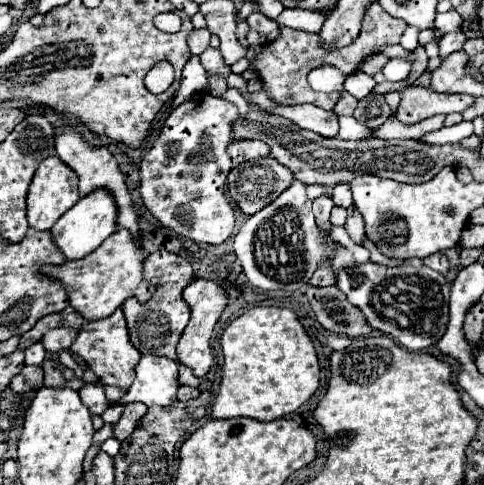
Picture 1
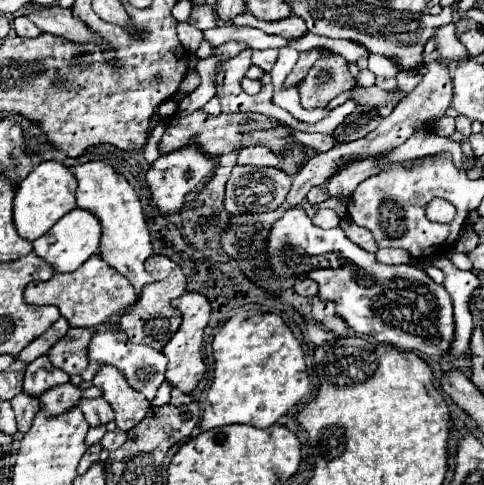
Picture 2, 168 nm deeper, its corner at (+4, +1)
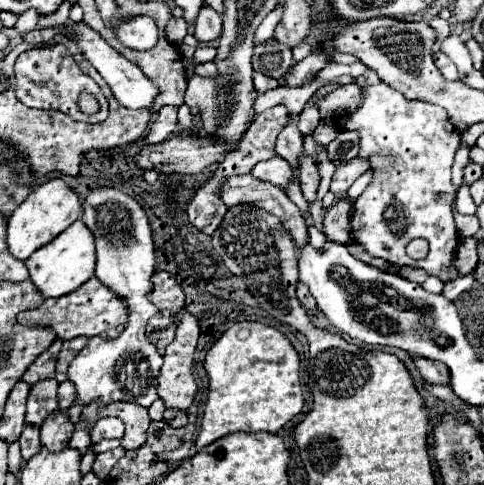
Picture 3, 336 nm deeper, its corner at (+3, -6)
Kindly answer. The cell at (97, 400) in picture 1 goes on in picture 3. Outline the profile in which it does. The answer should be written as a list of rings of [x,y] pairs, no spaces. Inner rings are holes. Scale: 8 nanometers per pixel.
[[[103,417],[91,431],[91,441],[97,443],[101,439],[121,439],[125,433],[125,425],[117,417]]]

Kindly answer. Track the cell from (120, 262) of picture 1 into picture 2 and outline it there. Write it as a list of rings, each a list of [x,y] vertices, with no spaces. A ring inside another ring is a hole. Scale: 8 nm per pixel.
[[[100,254],[90,256],[76,272],[54,274],[50,280],[40,284],[28,284],[24,298],[28,304],[54,304],[60,308],[60,314],[70,322],[70,326],[92,328],[106,322],[108,316],[132,306],[138,300],[134,286],[114,268],[110,268]]]

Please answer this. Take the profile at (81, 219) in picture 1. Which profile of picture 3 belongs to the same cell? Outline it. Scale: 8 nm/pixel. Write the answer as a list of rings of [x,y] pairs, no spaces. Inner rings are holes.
[[[77,219],[73,227],[67,227],[57,239],[53,239],[53,243],[49,243],[49,247],[41,247],[41,251],[37,251],[33,259],[27,259],[25,265],[29,269],[29,279],[33,281],[35,289],[43,295],[43,299],[63,297],[93,277],[95,271],[93,235],[85,227],[85,223]]]

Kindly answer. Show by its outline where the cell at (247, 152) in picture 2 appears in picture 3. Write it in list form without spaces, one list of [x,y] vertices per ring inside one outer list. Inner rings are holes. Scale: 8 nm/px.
[[[273,157],[273,159],[267,159],[267,161],[261,161],[253,167],[251,175],[259,181],[267,181],[279,189],[285,191],[285,187],[291,183],[291,179],[295,177],[293,175],[293,167],[289,167],[289,163],[285,163],[285,159],[281,157]]]

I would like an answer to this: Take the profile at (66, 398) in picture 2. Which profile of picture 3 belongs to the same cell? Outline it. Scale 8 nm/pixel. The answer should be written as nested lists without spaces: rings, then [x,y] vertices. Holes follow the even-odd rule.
[[[57,411],[49,419],[45,419],[45,423],[41,425],[41,445],[49,451],[63,451],[71,441],[73,429],[75,427],[69,421],[69,417]]]

